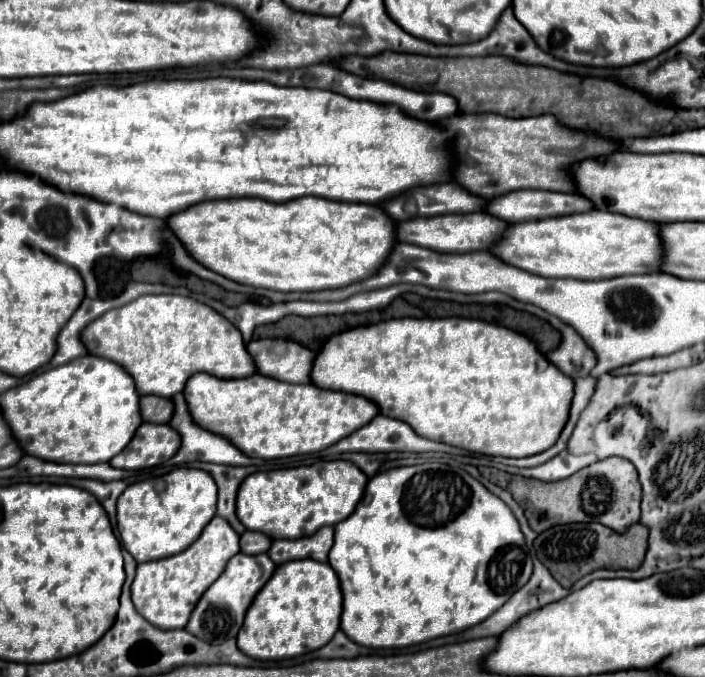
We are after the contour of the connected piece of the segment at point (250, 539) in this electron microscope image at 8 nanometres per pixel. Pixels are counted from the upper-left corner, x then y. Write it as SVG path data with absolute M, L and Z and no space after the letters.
M244 531L244 535L240 537L240 549L246 555L266 553L270 543L272 543L272 539L268 539L268 535L258 533L258 531Z

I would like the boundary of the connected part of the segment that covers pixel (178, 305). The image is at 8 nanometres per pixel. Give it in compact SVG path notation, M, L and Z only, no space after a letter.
M144 295L124 307L106 311L96 321L92 321L88 329L84 329L82 341L90 355L106 357L108 361L120 365L122 369L128 369L140 395L158 395L170 399L184 389L192 373L200 371L220 379L238 379L256 373L240 331L208 305L182 295Z

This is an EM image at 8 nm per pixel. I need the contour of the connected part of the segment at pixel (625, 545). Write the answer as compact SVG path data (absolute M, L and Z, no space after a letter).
M600 523L556 525L540 533L534 541L538 559L550 569L552 577L566 589L596 569L636 569L642 565L648 547L648 527L634 523L626 533L616 533Z

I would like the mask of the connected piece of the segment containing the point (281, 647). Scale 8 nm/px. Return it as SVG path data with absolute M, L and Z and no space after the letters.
M314 559L288 561L252 601L238 633L238 647L252 659L280 661L306 655L324 647L340 627L342 591L336 573L328 563Z

